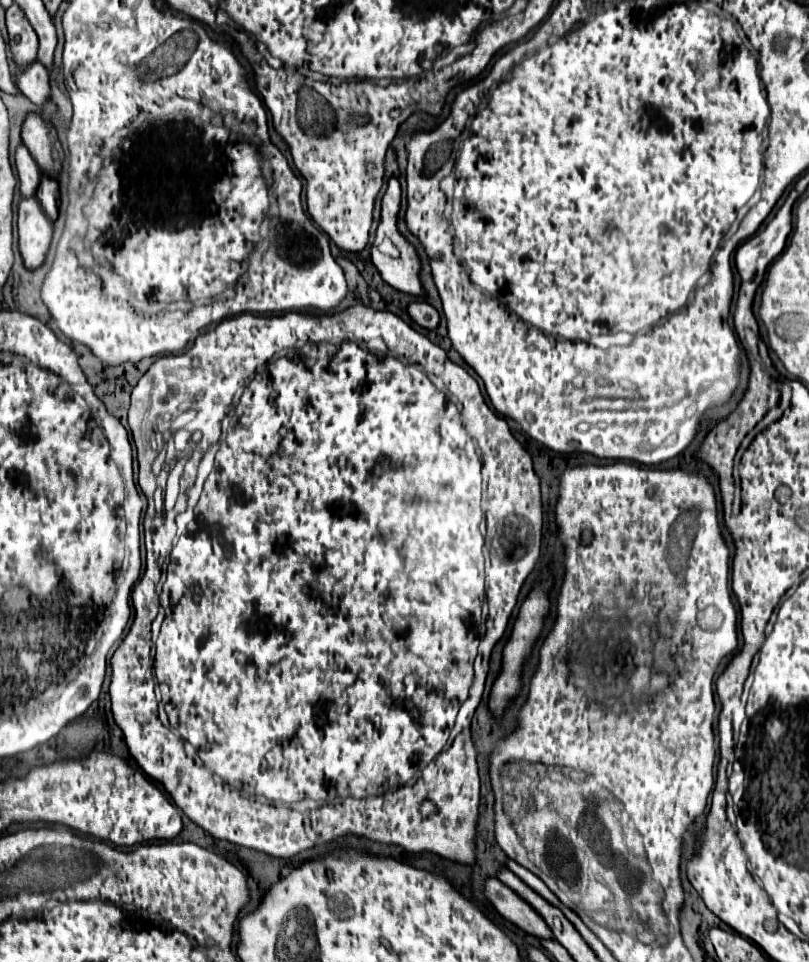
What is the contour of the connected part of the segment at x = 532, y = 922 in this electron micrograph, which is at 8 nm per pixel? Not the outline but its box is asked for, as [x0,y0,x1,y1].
[486,878,554,940]

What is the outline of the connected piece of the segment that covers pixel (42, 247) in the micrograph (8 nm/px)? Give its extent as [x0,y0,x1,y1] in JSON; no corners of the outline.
[18,198,52,270]

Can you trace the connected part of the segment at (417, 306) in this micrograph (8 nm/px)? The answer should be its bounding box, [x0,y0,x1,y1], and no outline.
[408,302,440,330]

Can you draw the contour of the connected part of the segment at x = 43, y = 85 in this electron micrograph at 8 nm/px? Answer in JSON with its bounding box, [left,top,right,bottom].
[18,62,50,106]

